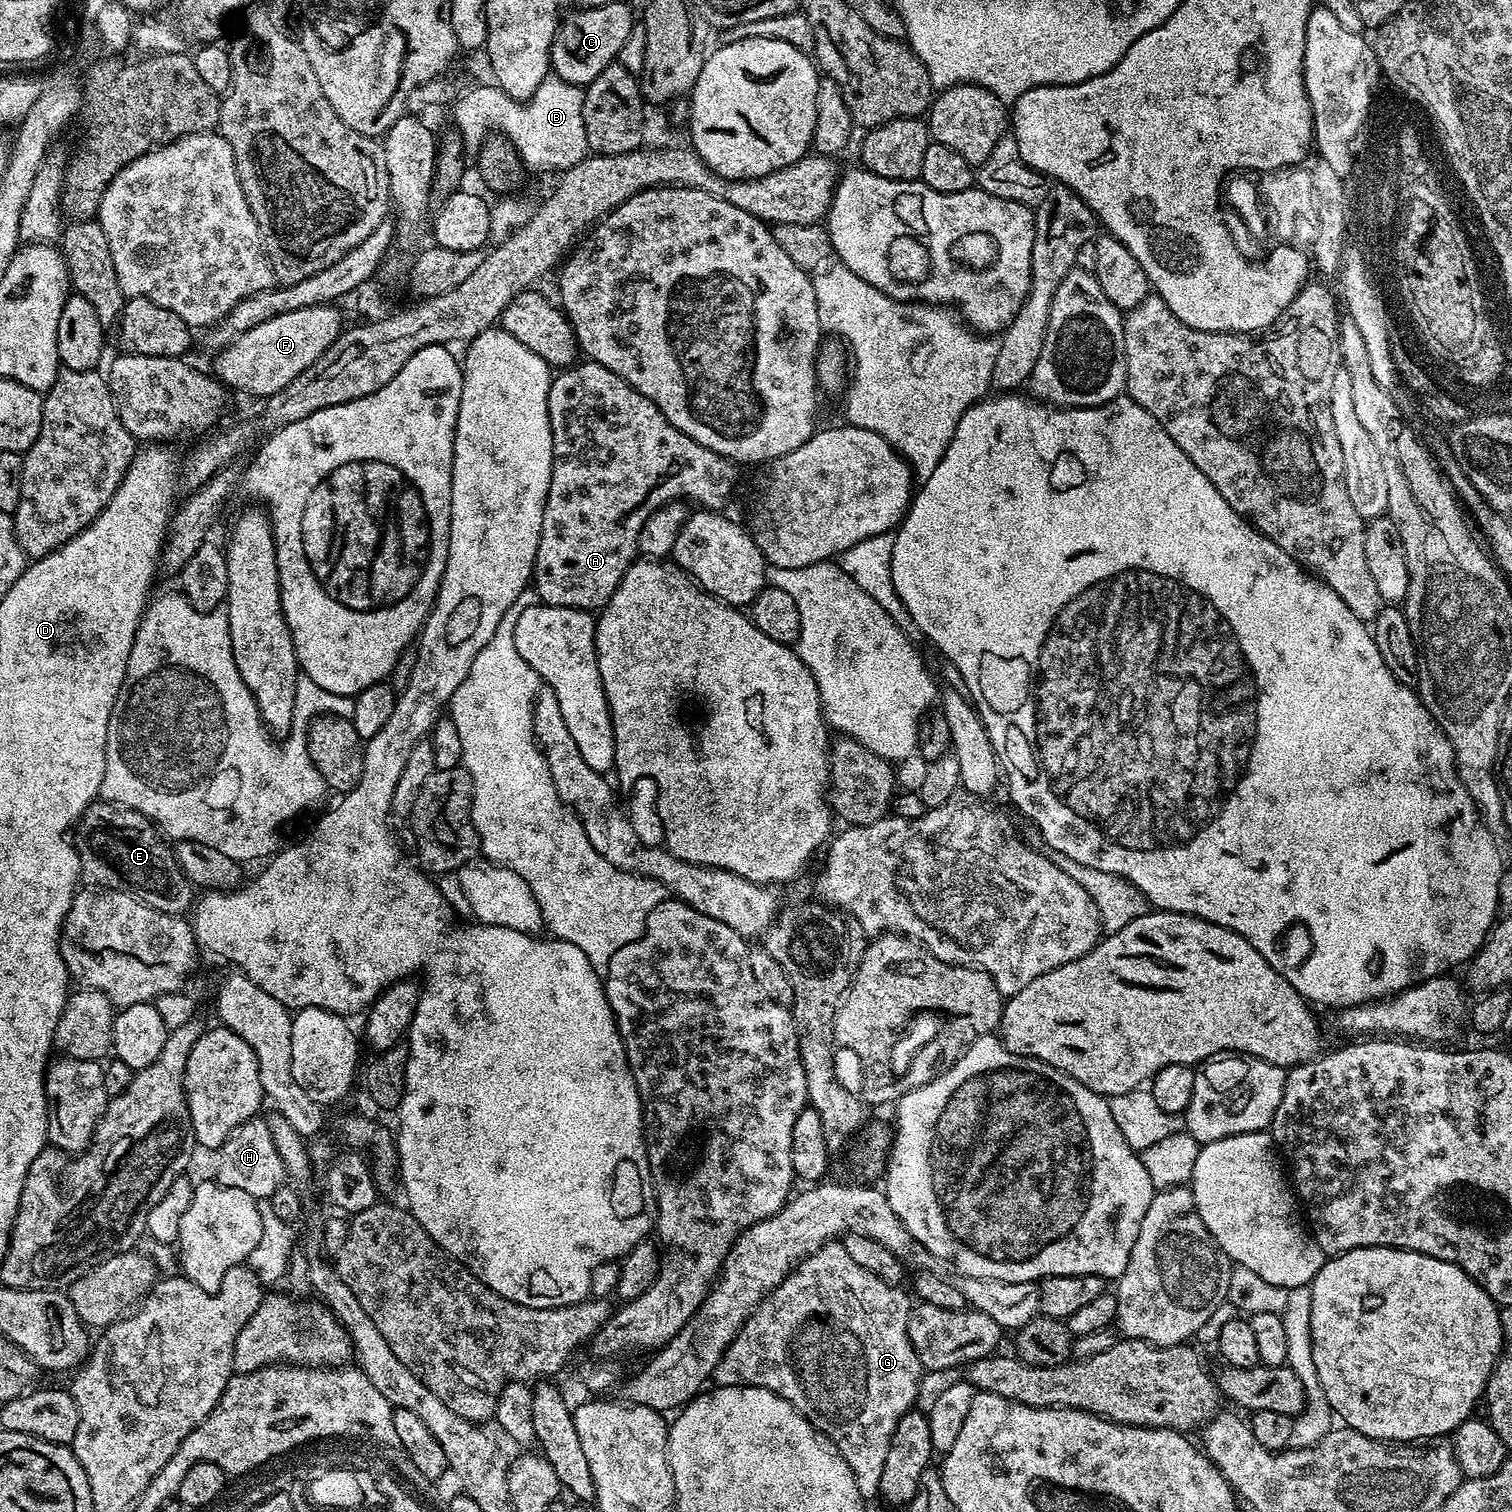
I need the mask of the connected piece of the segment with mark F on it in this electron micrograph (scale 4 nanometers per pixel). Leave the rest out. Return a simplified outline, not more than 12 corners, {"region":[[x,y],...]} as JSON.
{"region":[[330,304],[290,310],[215,353],[216,379],[272,396],[342,331]]}

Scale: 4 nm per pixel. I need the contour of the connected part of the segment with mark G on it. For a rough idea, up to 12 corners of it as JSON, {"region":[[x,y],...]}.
{"region":[[823,1244],[752,1311],[721,1388],[834,1442],[865,1502],[922,1375],[912,1300]]}

